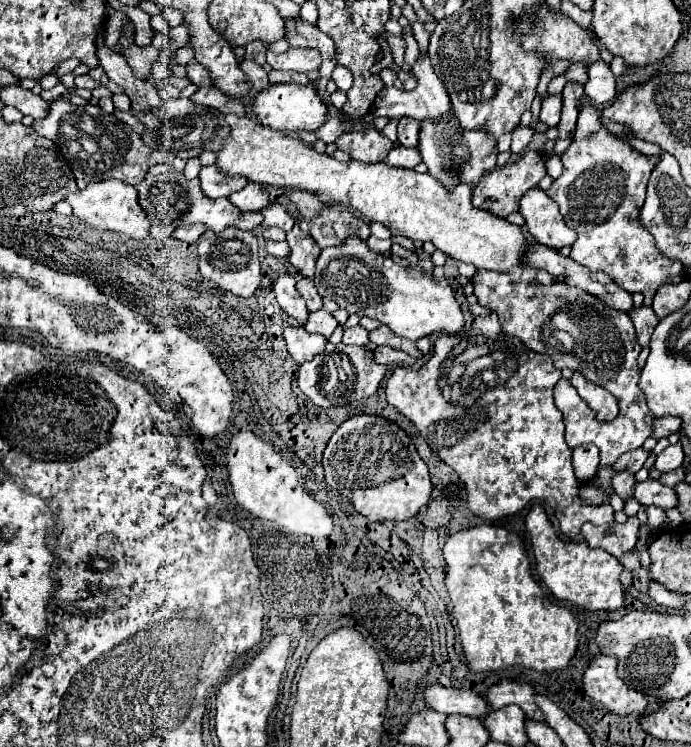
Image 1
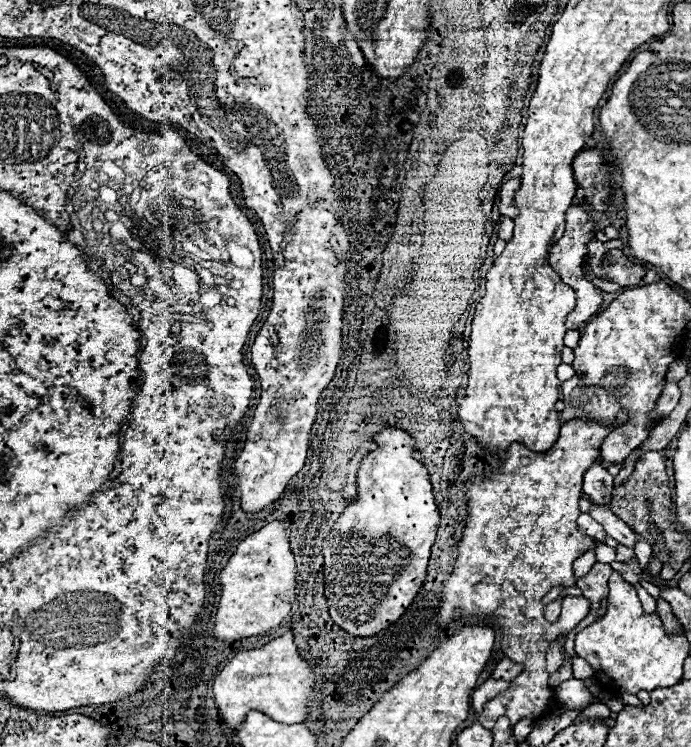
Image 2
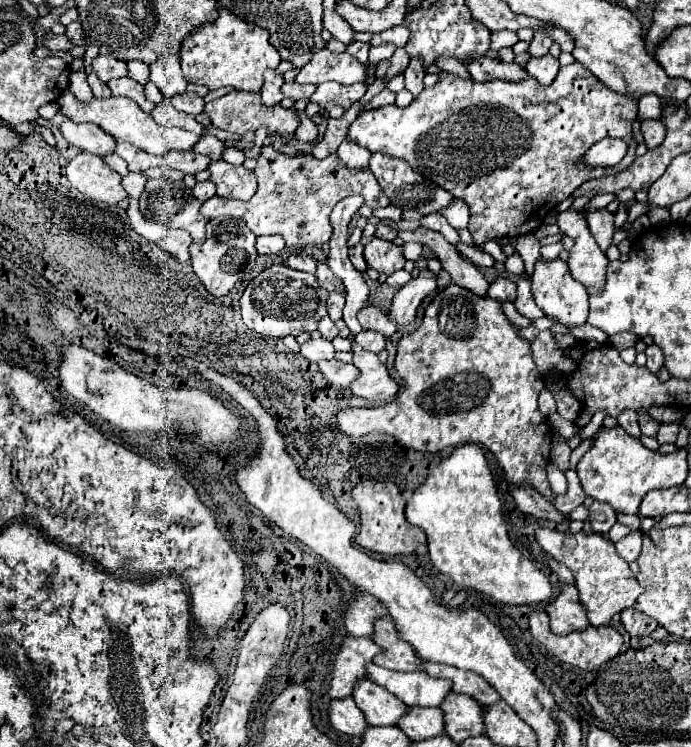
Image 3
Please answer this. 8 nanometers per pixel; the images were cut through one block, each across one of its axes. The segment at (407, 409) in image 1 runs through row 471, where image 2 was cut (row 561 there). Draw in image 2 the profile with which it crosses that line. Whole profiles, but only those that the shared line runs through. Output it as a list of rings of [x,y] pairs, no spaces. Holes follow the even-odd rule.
[[[582,418],[570,420],[562,424],[560,436],[552,450],[542,454],[528,450],[524,444],[512,442],[506,450],[506,460],[502,460],[502,464],[492,472],[490,478],[482,472],[462,484],[468,498],[468,518],[464,522],[462,538],[458,542],[458,558],[454,562],[454,570],[444,582],[442,600],[438,608],[438,626],[446,628],[450,622],[460,620],[490,620],[502,630],[502,652],[512,658],[512,662],[524,664],[522,674],[516,676],[504,692],[486,702],[484,712],[478,718],[484,728],[492,728],[500,716],[506,716],[510,720],[510,726],[514,728],[522,718],[536,722],[558,710],[556,692],[548,686],[544,656],[550,642],[556,640],[560,634],[568,634],[588,615],[590,608],[584,596],[566,596],[562,600],[558,620],[546,622],[542,598],[554,586],[576,586],[572,562],[594,544],[594,538],[578,532],[578,500],[582,496],[582,474],[590,468],[590,464],[600,460],[600,444],[604,436],[608,436],[608,432],[610,430],[606,426],[600,426],[596,422],[588,422]]]

